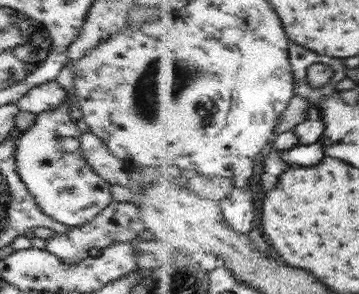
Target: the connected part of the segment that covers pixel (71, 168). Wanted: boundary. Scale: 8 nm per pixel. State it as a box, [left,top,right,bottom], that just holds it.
[16,63,113,228]

